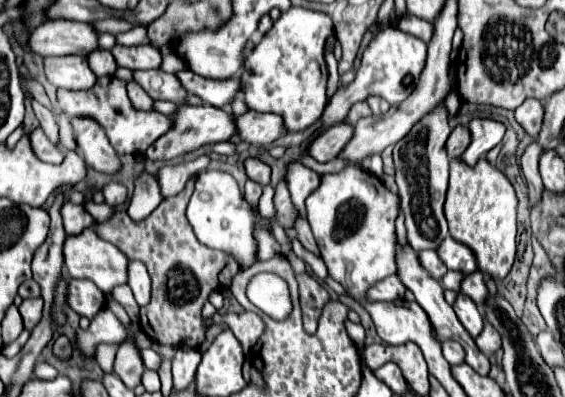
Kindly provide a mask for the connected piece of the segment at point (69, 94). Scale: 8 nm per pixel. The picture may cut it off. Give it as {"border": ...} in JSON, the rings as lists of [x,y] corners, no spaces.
{"border":[[[101,76],[99,82],[89,90],[57,90],[57,102],[61,112],[69,118],[93,118],[105,130],[111,146],[119,156],[123,154],[145,154],[147,146],[153,144],[159,136],[163,136],[171,128],[171,120],[165,114],[155,110],[137,110],[125,90],[125,82],[115,76]]]}

